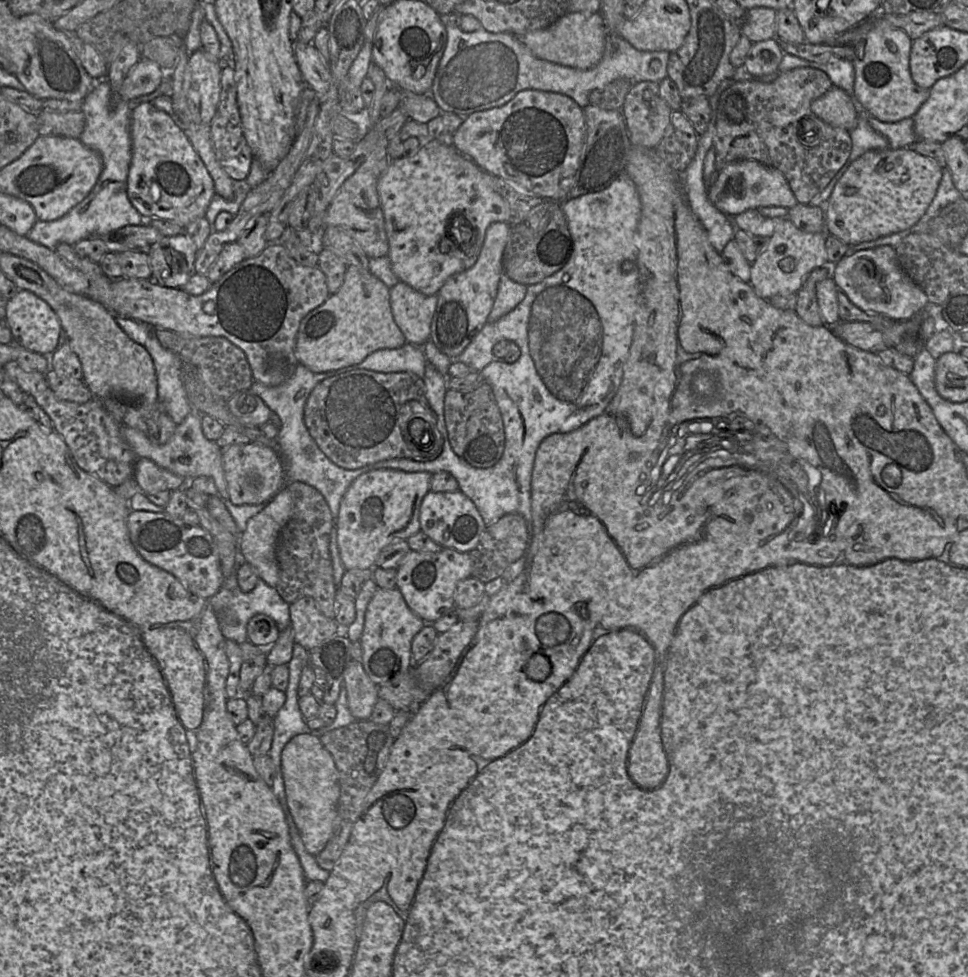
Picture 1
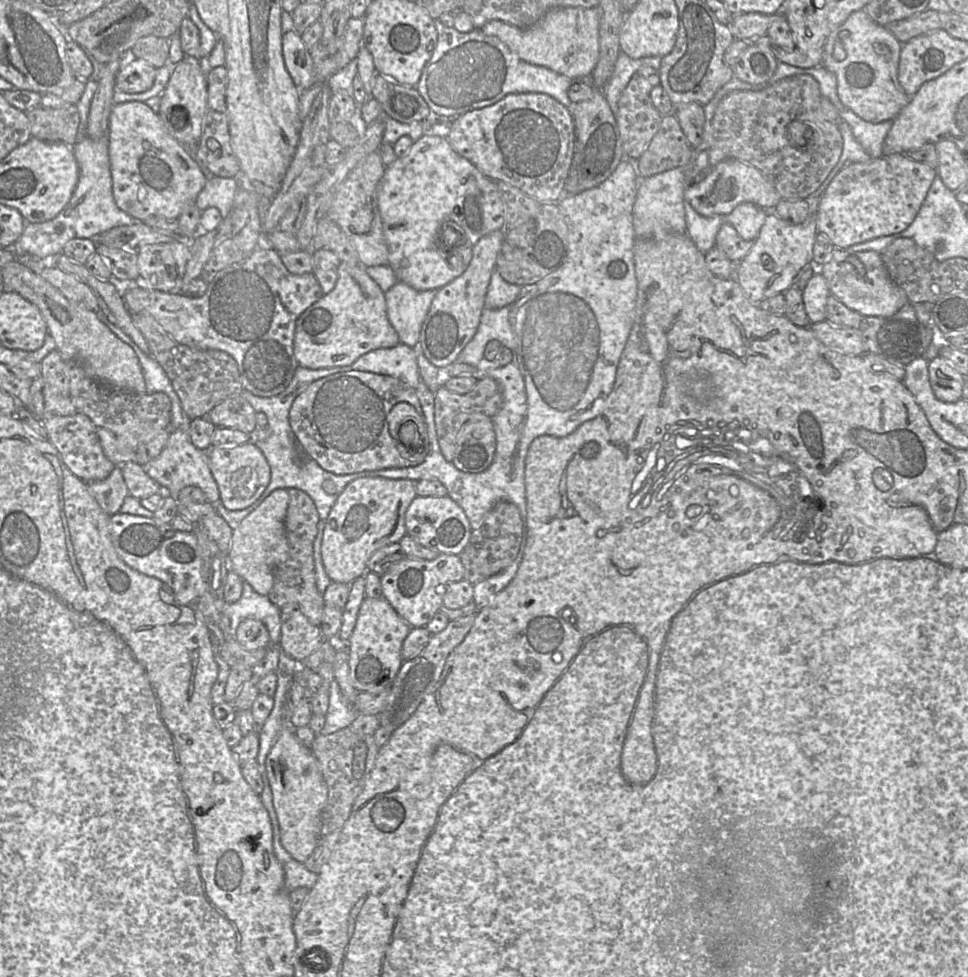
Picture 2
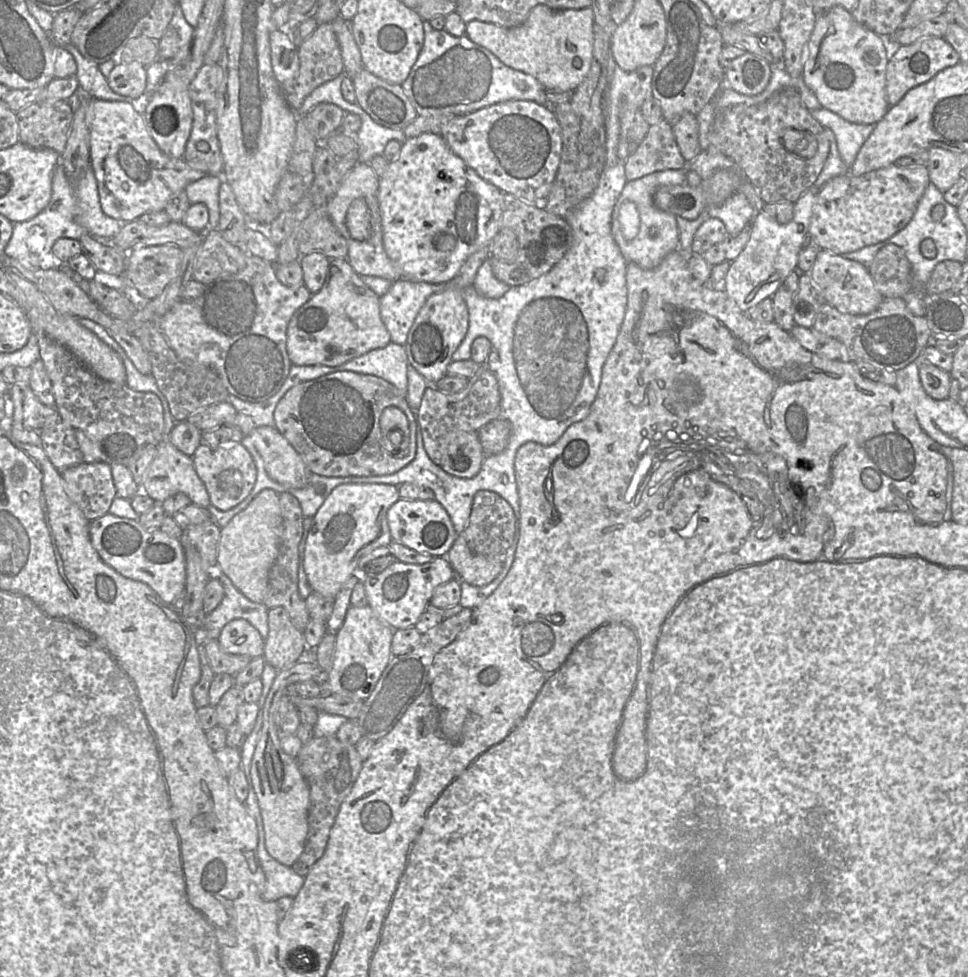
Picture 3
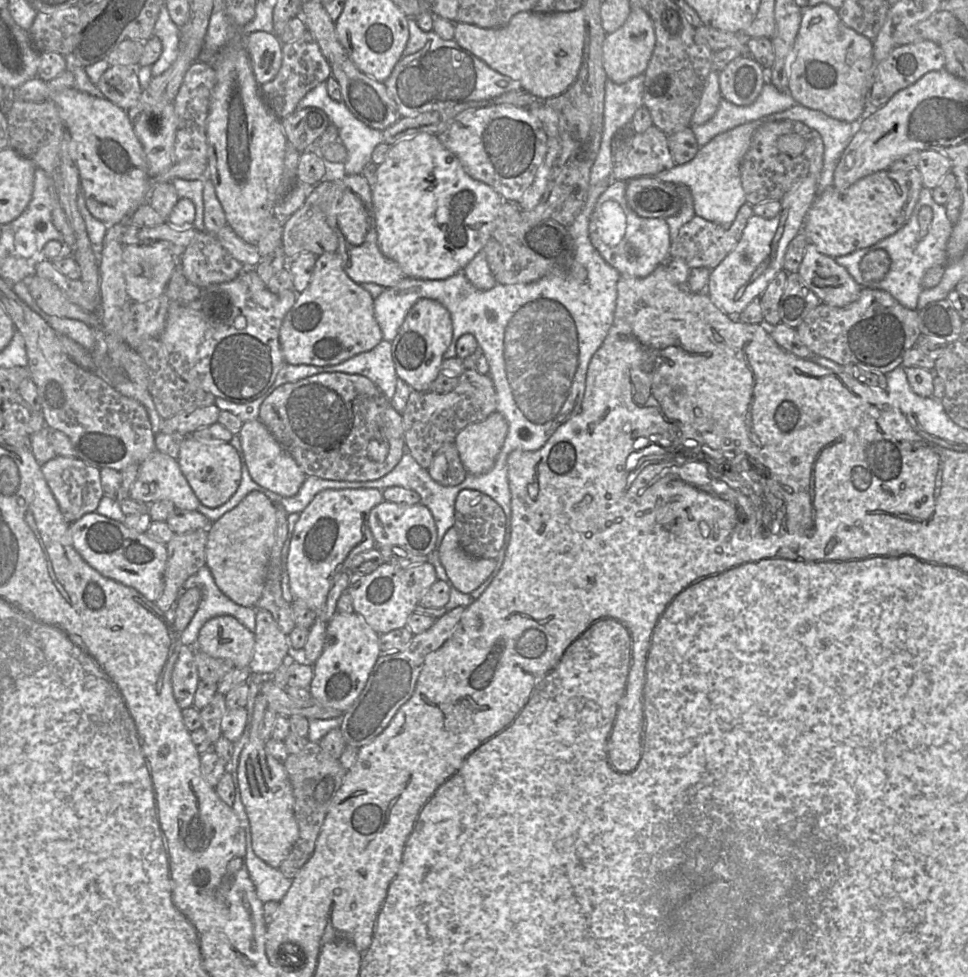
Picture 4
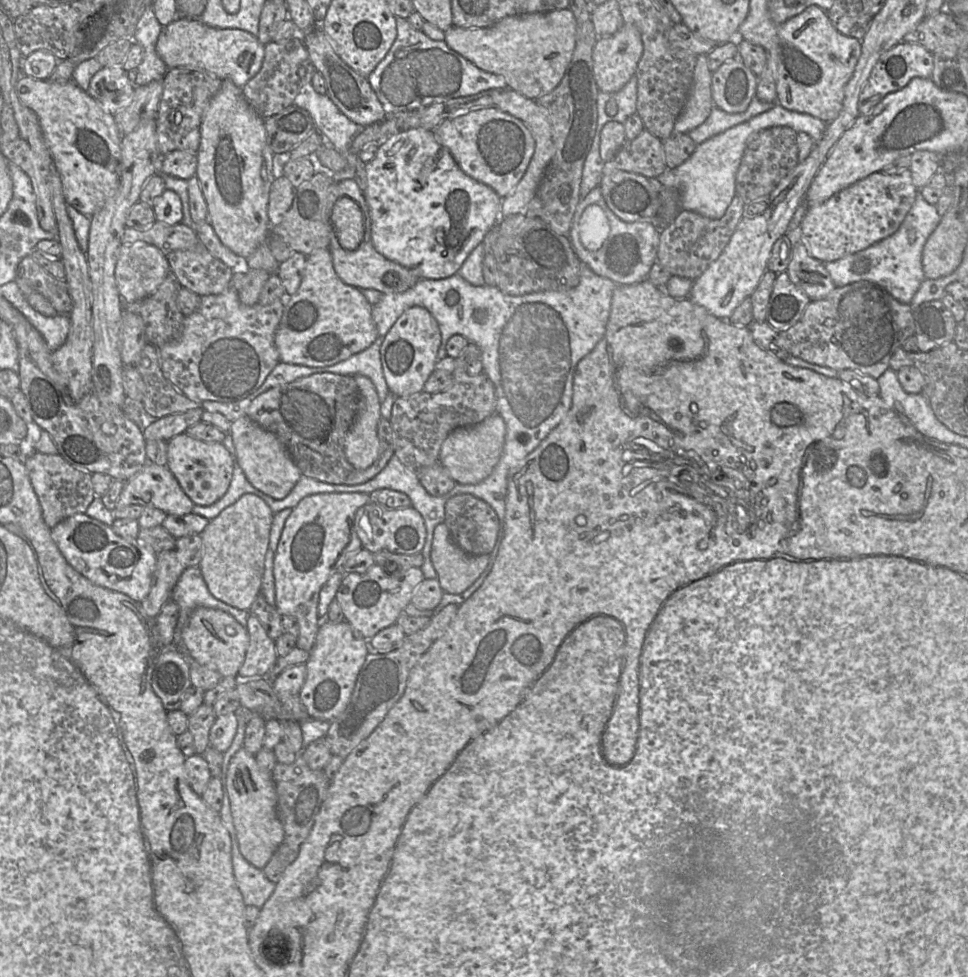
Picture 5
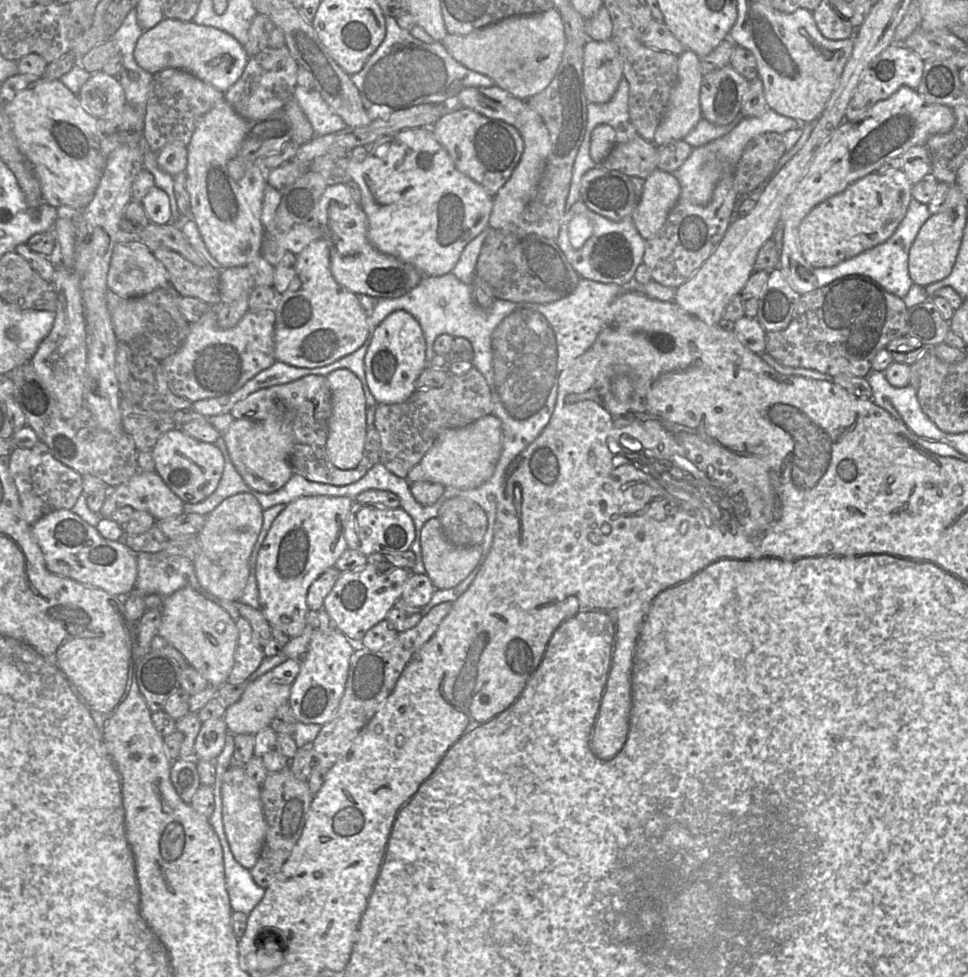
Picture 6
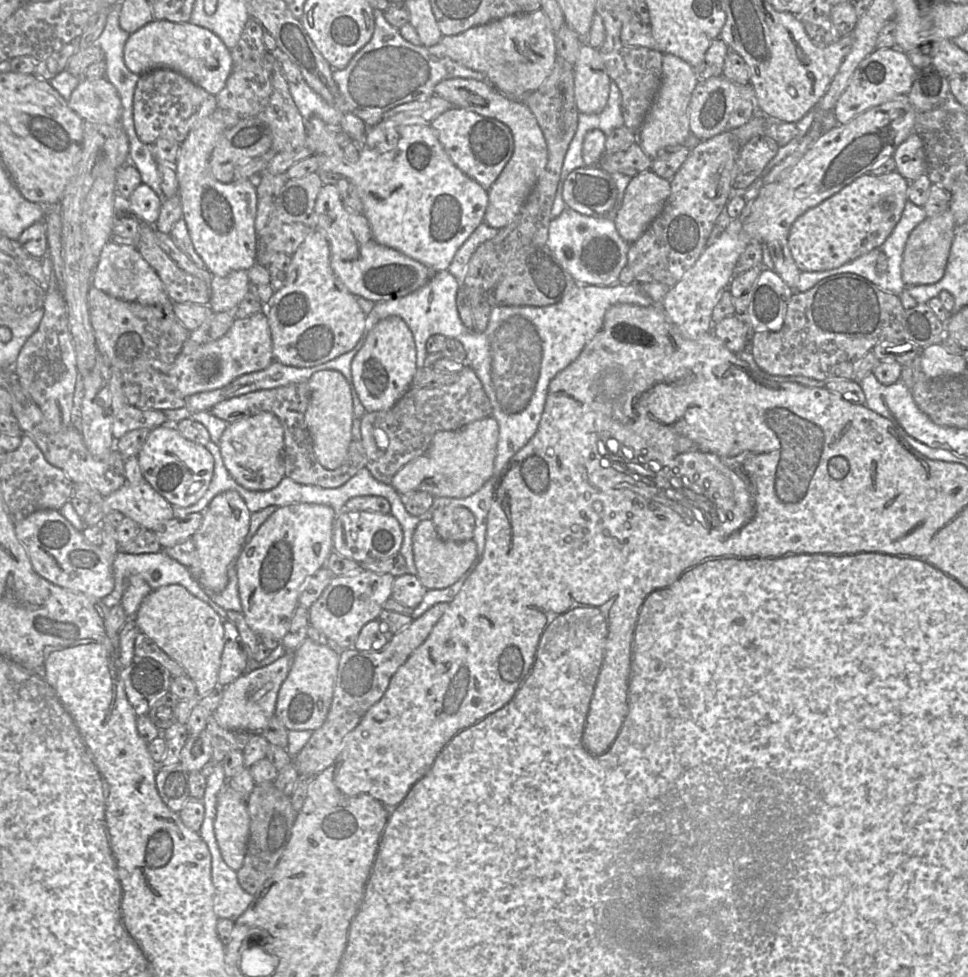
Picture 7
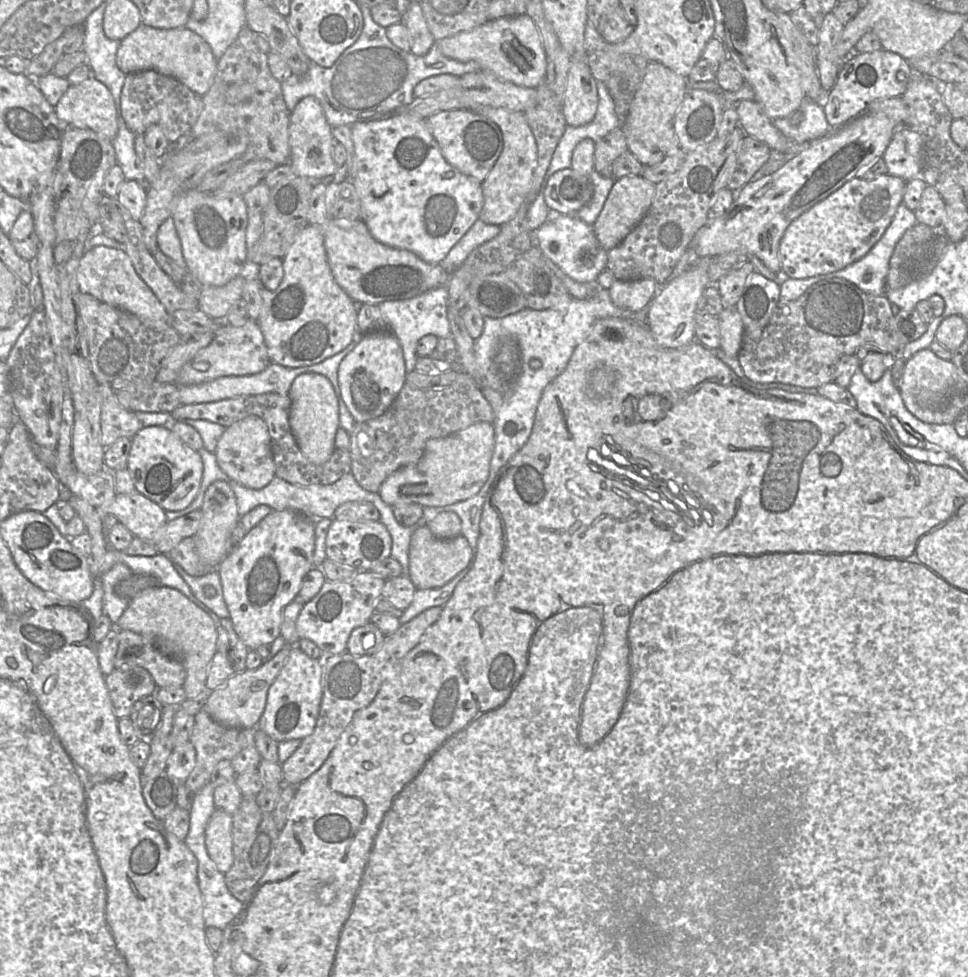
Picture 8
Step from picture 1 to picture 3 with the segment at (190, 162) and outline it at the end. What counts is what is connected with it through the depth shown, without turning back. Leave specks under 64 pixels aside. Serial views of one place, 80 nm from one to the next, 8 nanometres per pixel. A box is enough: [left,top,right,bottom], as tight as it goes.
[85,97,205,222]

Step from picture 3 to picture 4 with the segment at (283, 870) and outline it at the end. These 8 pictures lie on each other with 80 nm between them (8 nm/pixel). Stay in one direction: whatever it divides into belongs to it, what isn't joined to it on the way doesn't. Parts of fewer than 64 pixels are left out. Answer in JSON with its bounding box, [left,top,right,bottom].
[245,835,292,902]

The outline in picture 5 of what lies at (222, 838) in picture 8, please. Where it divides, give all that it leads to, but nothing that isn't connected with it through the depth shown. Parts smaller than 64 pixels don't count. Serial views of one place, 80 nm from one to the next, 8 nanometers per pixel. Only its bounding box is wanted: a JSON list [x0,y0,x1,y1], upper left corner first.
[223,748,284,869]

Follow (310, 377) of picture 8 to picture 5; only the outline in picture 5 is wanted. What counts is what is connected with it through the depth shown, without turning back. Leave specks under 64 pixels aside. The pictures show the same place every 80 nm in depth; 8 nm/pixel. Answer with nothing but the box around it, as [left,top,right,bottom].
[344,376,381,469]

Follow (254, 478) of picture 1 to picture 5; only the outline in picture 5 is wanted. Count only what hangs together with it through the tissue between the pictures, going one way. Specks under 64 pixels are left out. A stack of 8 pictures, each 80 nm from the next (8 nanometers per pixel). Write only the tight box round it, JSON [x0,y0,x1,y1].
[166,433,233,506]

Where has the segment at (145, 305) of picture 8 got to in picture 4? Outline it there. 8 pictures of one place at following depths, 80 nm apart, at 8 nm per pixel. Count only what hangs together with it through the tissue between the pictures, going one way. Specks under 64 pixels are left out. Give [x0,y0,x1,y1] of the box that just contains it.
[123,244,177,303]

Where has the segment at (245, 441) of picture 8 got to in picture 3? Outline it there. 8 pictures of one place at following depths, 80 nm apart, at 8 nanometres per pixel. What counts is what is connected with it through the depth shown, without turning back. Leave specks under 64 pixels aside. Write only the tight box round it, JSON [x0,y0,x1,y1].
[249,427,309,488]

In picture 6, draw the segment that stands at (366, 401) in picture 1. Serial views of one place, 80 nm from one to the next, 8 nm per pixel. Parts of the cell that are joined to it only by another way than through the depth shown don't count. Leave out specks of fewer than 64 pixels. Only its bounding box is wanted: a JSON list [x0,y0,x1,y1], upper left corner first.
[229,375,380,486]

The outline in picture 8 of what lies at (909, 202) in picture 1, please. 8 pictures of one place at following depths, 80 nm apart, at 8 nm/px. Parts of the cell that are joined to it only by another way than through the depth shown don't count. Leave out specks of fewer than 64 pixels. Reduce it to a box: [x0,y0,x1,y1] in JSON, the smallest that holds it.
[779,174,906,279]

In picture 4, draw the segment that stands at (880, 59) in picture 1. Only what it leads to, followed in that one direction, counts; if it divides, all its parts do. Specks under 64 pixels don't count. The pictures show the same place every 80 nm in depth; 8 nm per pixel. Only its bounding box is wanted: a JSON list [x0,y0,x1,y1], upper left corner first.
[786,3,873,122]

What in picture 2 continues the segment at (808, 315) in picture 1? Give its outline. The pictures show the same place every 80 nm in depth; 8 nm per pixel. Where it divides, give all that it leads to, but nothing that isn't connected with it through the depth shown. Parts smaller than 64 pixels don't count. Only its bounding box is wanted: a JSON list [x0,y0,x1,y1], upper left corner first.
[783,264,818,327]

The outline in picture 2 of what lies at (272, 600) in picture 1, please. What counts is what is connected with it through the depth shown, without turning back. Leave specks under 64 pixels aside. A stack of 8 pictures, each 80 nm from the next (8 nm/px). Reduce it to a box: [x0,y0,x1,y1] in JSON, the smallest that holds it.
[212,582,281,643]

